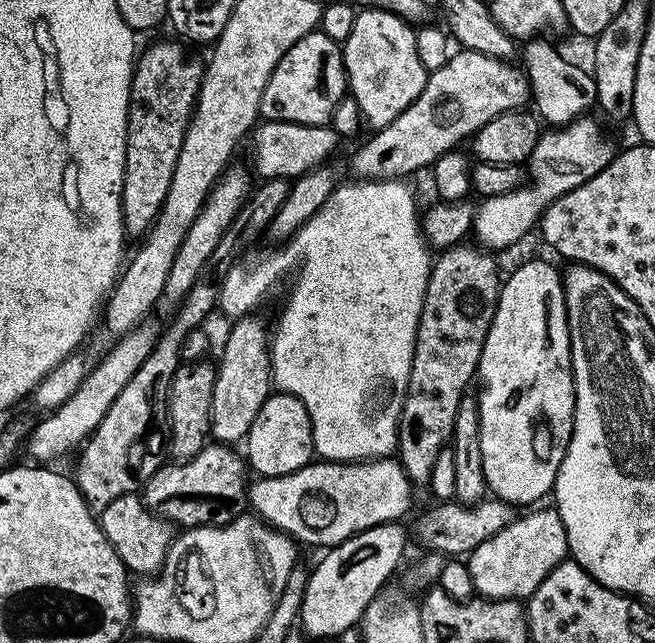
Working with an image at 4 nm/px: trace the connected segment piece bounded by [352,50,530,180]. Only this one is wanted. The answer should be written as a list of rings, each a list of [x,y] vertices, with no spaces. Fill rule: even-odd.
[[[467,50],[457,51],[442,66],[442,70],[434,70],[428,74],[428,81],[418,94],[416,101],[390,126],[381,128],[371,133],[372,137],[357,150],[352,156],[352,168],[357,172],[360,180],[399,180],[408,178],[411,172],[419,168],[427,169],[436,163],[436,159],[442,154],[453,151],[460,143],[475,136],[476,132],[490,122],[490,118],[498,118],[503,112],[514,112],[525,107],[524,103],[530,100],[530,85],[528,77],[519,67],[511,68],[513,65],[507,60],[490,58],[481,52],[470,52]]]

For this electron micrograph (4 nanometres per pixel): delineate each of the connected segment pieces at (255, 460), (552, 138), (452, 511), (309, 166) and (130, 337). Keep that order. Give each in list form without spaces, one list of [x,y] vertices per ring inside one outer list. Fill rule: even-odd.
[[[275,391],[262,404],[254,423],[244,440],[247,465],[259,477],[280,477],[297,472],[313,461],[313,426],[305,403],[296,395]]]
[[[585,114],[571,123],[549,129],[541,136],[531,152],[531,158],[528,161],[528,181],[523,186],[516,188],[510,194],[494,195],[485,197],[475,209],[472,234],[476,236],[475,240],[482,248],[491,252],[499,252],[520,241],[531,229],[539,223],[545,209],[549,207],[558,198],[565,196],[570,190],[584,185],[587,180],[596,177],[616,153],[615,146],[611,142],[602,138],[602,130],[599,124],[591,115]]]
[[[485,498],[476,505],[464,505],[457,502],[440,502],[428,508],[416,520],[416,540],[421,549],[429,552],[441,552],[446,558],[464,558],[473,552],[486,538],[494,538],[514,518],[513,505],[504,500]]]
[[[264,120],[257,123],[256,127],[250,133],[252,140],[252,164],[256,167],[255,175],[257,177],[273,180],[282,178],[283,180],[292,180],[297,176],[304,176],[310,170],[314,170],[320,164],[327,164],[333,159],[332,151],[336,148],[338,137],[336,131],[328,124],[295,124],[285,120]]]
[[[145,322],[118,339],[109,352],[97,361],[89,375],[78,386],[78,390],[56,410],[45,415],[45,419],[37,427],[35,425],[31,429],[26,441],[26,452],[36,459],[33,461],[40,464],[53,463],[52,460],[62,457],[70,450],[75,451],[92,435],[114,399],[137,373],[142,362],[149,357],[156,344],[157,335],[158,328],[155,328],[152,322]]]

